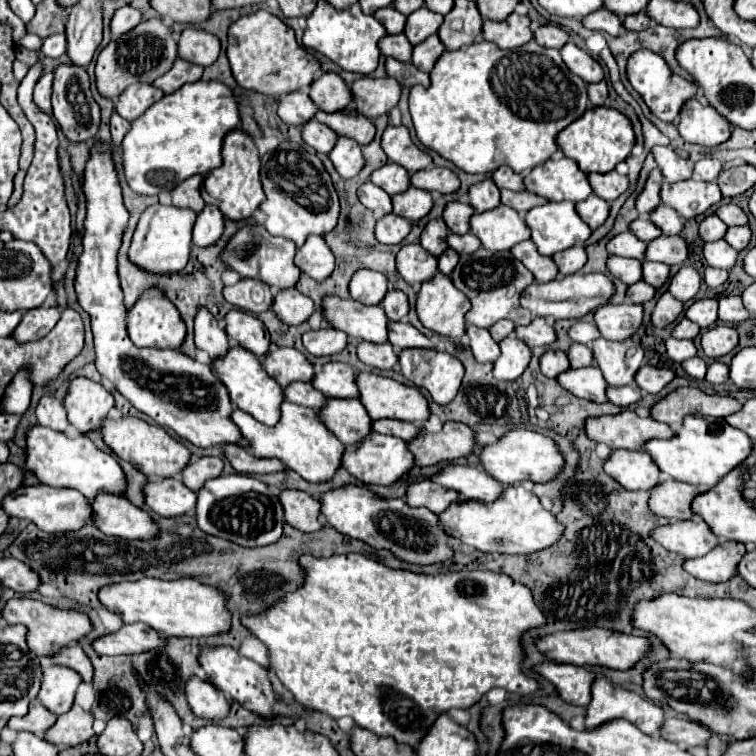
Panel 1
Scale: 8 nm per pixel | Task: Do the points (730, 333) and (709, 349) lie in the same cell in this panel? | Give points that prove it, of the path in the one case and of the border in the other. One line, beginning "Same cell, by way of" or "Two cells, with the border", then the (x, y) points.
Same cell, by way of (712, 343)

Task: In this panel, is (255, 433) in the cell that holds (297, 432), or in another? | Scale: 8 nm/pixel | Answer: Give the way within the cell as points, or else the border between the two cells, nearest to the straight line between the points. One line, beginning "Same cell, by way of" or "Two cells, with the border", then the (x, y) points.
Same cell, by way of (276, 437)

